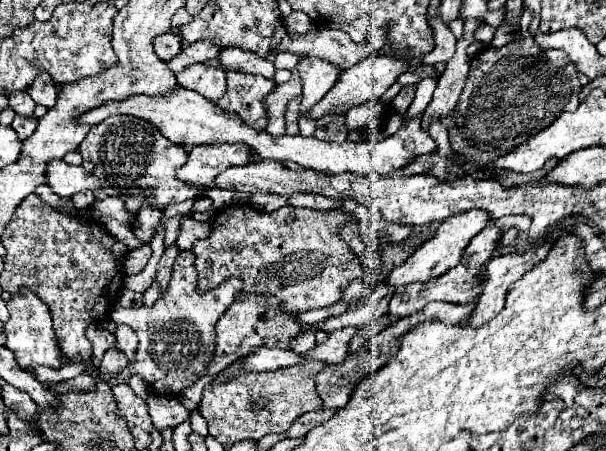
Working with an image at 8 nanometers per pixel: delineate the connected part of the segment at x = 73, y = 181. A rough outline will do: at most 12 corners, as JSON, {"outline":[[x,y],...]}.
{"outline":[[61,159],[49,163],[47,185],[59,197],[105,187],[107,181],[97,181],[83,167]]}

